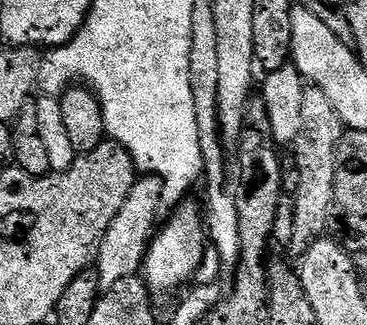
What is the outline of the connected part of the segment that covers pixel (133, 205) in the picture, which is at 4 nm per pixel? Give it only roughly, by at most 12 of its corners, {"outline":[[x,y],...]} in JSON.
{"outline":[[158,176],[135,178],[98,250],[102,289],[143,270],[160,223]]}

